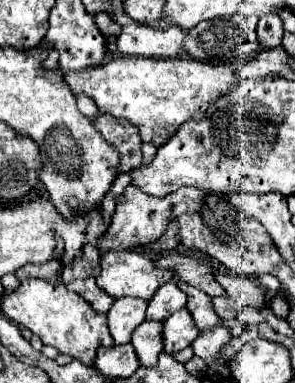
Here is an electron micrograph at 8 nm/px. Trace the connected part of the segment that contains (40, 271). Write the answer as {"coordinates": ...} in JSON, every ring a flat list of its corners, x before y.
{"coordinates":[[56,235,56,257,48,263,42,263,42,265,26,265,22,269,16,271,16,277,20,281,26,281,26,279,32,279,32,277,38,277,38,279,46,279,48,283,56,283,58,281,58,275,60,275,60,269,62,269,62,259,58,255,62,255,63,240,60,236]]}

